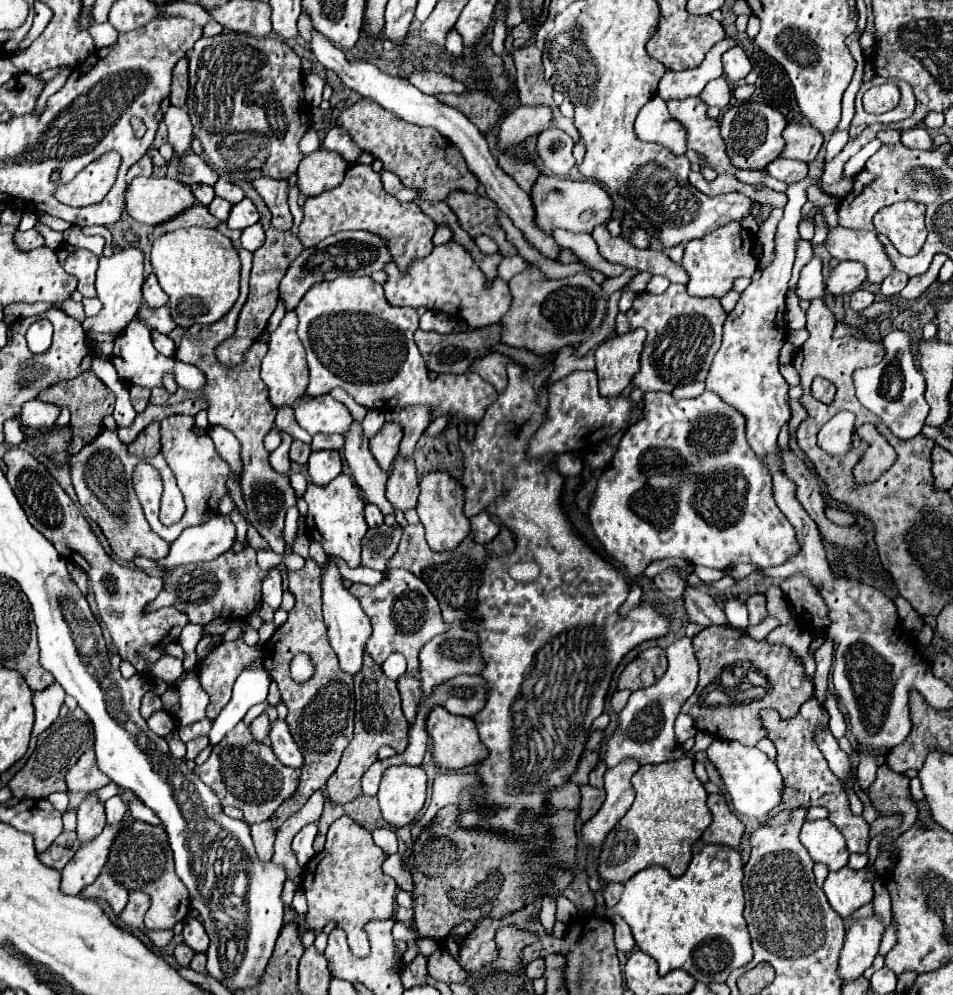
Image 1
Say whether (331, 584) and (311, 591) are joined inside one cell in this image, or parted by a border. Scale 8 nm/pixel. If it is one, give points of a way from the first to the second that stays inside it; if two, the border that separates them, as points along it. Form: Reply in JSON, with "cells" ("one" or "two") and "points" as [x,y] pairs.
{"cells":"two","points":[[322,566],[321,586],[324,622],[328,629],[330,644],[337,654],[340,666]]}

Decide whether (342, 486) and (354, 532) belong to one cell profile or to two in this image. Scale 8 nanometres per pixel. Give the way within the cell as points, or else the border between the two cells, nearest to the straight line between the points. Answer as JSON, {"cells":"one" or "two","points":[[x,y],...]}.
{"cells":"one","points":[[348,514]]}

